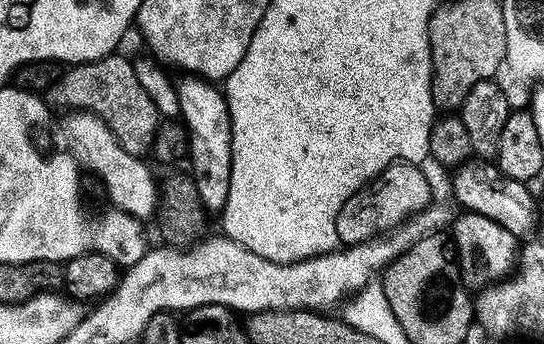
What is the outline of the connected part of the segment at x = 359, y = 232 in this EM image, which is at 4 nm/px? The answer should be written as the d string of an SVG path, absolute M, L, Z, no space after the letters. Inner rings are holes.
M397 162L357 190L336 216L339 243L353 244L377 238L428 206L433 199L432 188L421 170L413 163Z

